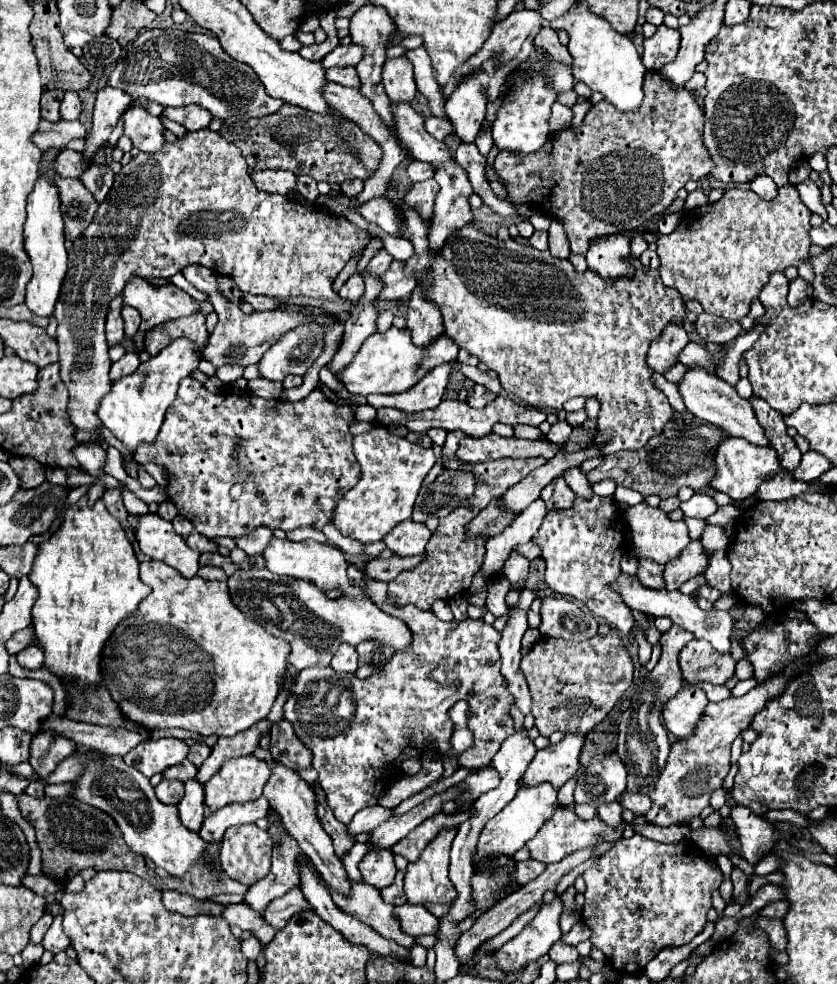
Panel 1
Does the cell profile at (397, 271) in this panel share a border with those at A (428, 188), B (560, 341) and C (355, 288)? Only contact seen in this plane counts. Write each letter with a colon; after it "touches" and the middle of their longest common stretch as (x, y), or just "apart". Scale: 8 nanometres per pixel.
A: apart
B: touches (409, 274)
C: apart

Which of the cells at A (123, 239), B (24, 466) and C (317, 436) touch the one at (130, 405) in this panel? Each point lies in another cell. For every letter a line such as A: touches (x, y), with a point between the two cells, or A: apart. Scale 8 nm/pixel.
A: touches (99, 404)
B: apart
C: touches (163, 417)

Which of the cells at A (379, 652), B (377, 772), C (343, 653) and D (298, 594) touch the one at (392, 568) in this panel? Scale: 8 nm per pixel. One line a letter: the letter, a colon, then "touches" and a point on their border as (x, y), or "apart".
A: apart
B: touches (379, 580)
C: apart
D: apart

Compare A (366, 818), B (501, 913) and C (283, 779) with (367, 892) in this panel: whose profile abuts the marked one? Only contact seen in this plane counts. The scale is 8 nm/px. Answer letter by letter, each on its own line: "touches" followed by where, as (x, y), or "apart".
A: apart
B: apart
C: touches (344, 894)

